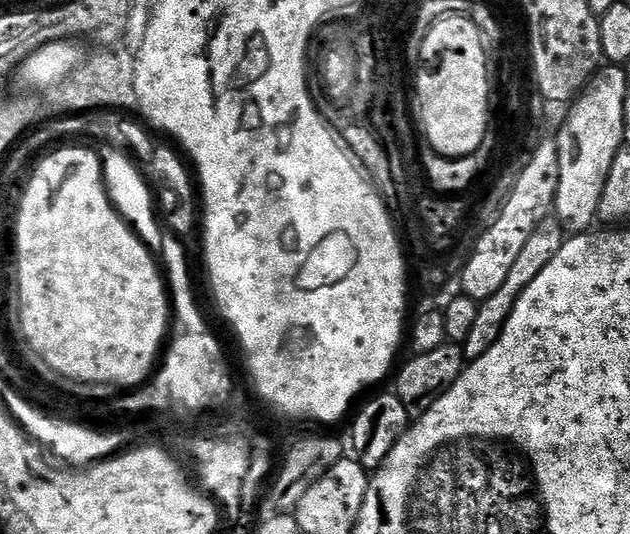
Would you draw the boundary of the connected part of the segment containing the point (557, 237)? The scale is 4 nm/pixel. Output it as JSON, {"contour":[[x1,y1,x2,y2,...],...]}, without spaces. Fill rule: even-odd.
{"contour":[[554,219,543,221,537,227,537,231,533,231,533,235,529,235,529,240,525,242,521,255,513,262,513,268,509,270,505,284,497,290,497,295,482,301,477,311,477,320,469,330,469,339,461,342,464,358,468,362,473,362,481,355,485,355,485,351,489,351,489,347,493,347,493,343,497,343,517,299,523,294,525,287,529,287,529,283,533,283,533,279,537,279,537,275,541,275,541,271,545,271,545,267,549,267,549,263,553,263,553,255,557,255,557,251,561,251,564,240,563,228]]}

